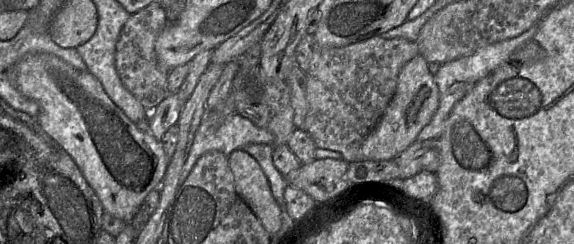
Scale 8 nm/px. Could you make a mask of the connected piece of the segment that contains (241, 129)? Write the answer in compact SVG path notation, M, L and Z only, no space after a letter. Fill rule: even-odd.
M237 113L229 115L203 115L202 121L195 133L188 157L182 167L178 187L186 180L197 160L209 151L220 151L229 156L236 149L241 149L247 144L267 144L272 145L274 142L273 135L258 126L251 120L240 116Z

